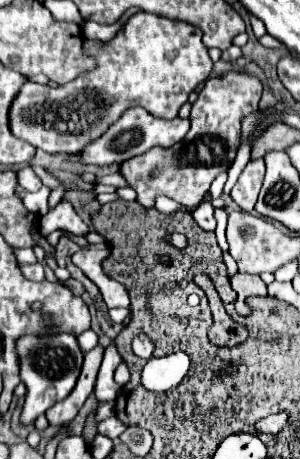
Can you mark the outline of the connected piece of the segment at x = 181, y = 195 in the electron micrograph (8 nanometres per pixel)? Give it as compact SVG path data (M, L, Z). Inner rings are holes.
M230 70L220 78L208 78L200 90L190 112L190 132L172 148L154 148L142 156L126 160L122 174L128 184L138 192L138 202L146 208L154 206L154 198L164 194L186 208L196 208L214 182L214 178L226 172L238 152L242 136L242 118L258 110L262 96L262 82L240 70Z

